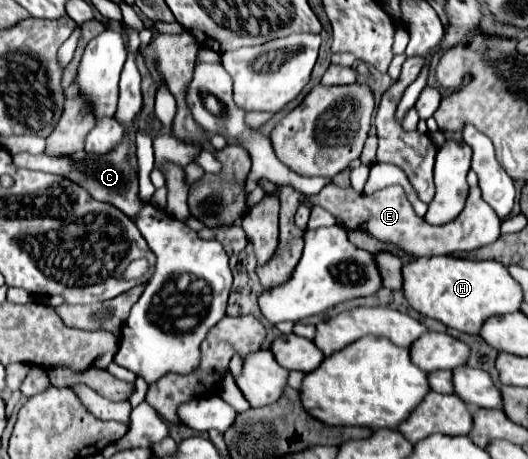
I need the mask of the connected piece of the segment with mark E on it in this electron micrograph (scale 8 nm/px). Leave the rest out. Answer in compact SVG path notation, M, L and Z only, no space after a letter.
M327 183L317 195L307 197L307 203L319 205L319 207L331 211L331 215L335 215L335 219L337 219L337 227L343 227L345 231L363 229L369 235L375 235L375 239L379 239L383 243L391 243L411 257L451 255L455 251L479 249L483 245L497 241L499 225L501 225L501 219L483 201L477 183L469 189L465 209L453 221L449 221L445 225L437 225L437 227L429 225L423 217L419 217L413 211L407 195L403 195L403 189L399 185L385 187L383 191L377 191L375 195L363 195L363 193L353 191L353 187L343 189L335 183Z

